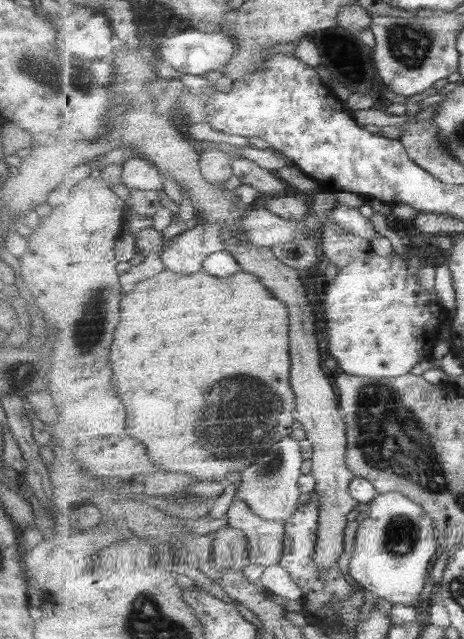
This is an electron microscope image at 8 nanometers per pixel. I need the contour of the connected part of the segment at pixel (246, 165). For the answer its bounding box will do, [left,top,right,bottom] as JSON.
[234,155,292,198]

